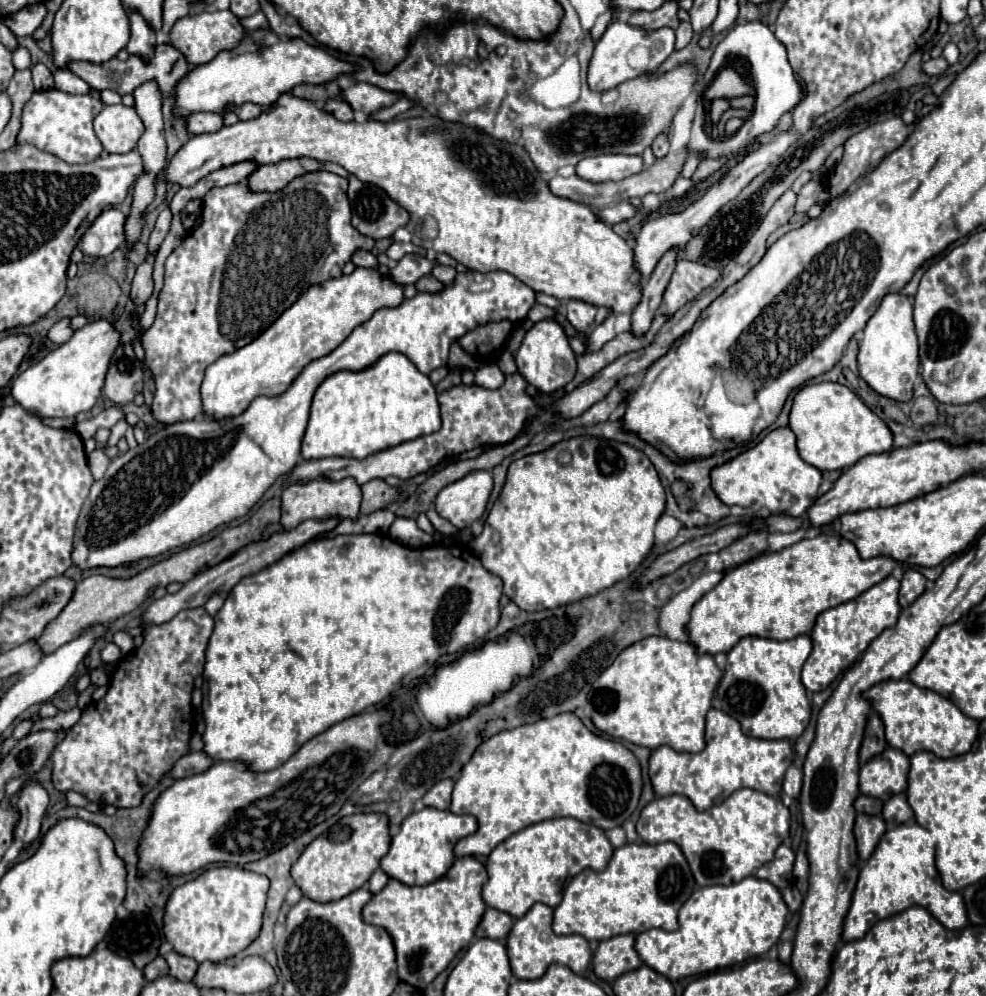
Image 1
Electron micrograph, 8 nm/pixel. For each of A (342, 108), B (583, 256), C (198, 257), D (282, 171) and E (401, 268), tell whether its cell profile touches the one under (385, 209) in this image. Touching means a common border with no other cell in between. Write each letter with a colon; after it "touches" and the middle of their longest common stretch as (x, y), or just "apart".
A: apart
B: touches (373, 184)
C: touches (350, 215)
D: apart
E: apart

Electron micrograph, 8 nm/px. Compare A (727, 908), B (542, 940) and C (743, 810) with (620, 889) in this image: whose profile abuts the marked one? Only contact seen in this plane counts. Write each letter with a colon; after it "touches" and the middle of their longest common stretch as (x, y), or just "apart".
A: touches (677, 919)
B: touches (566, 934)
C: touches (681, 852)

